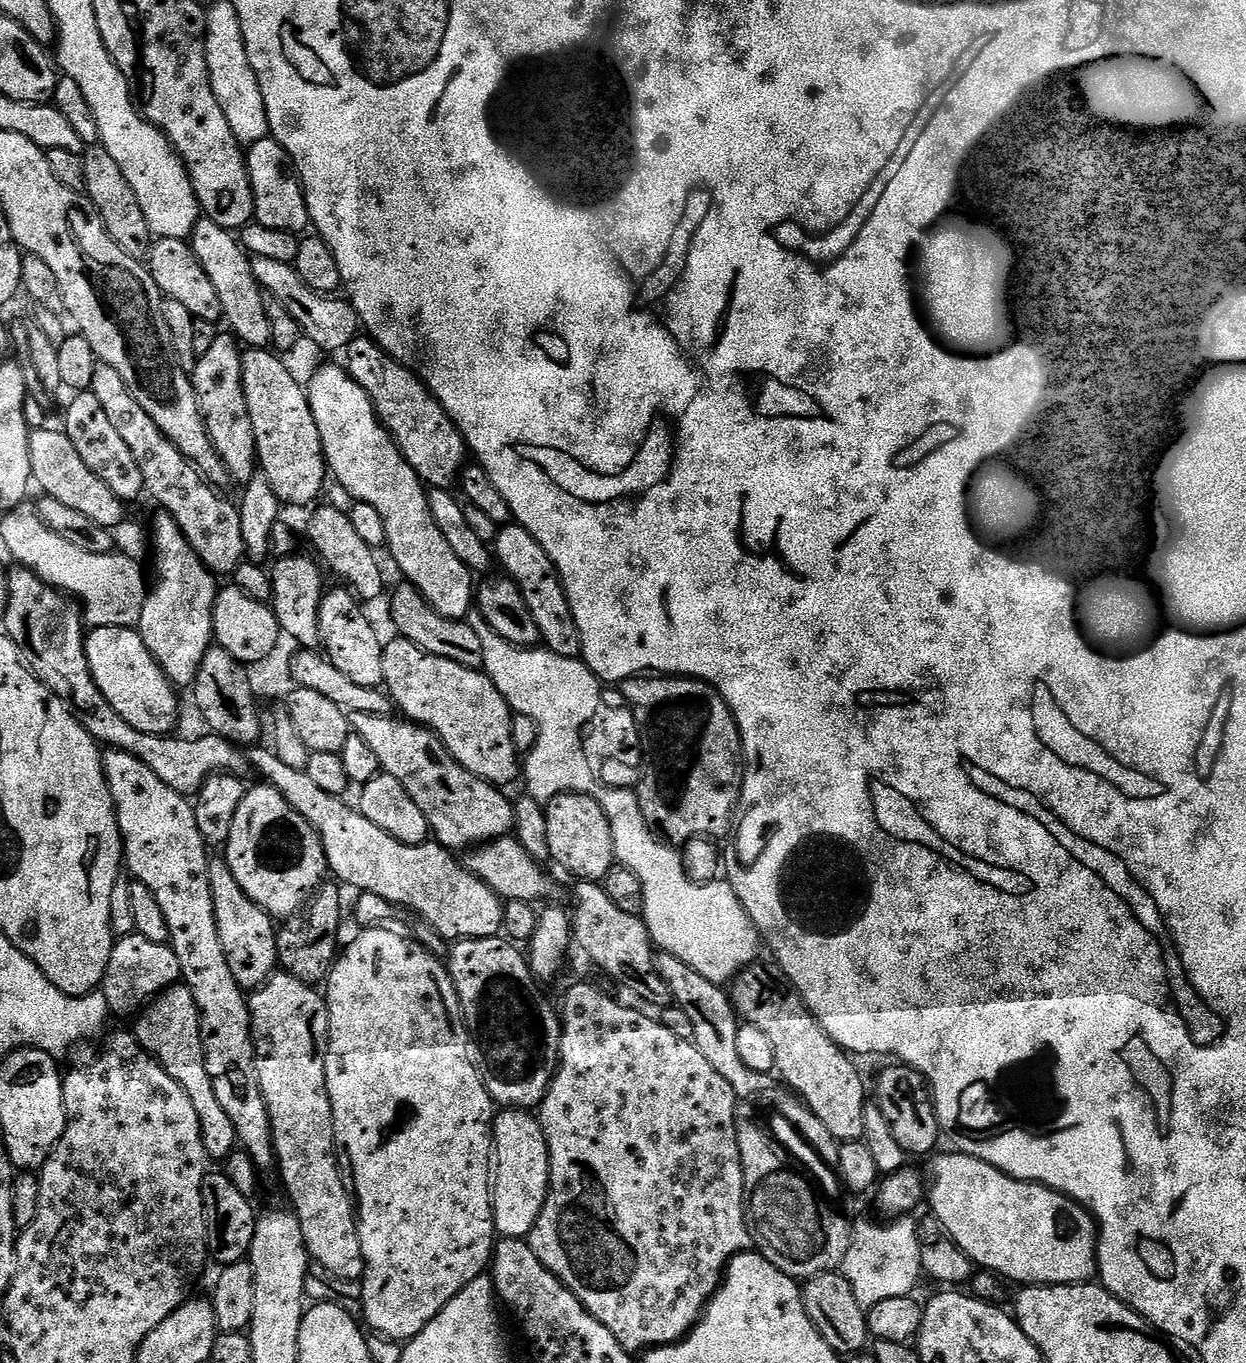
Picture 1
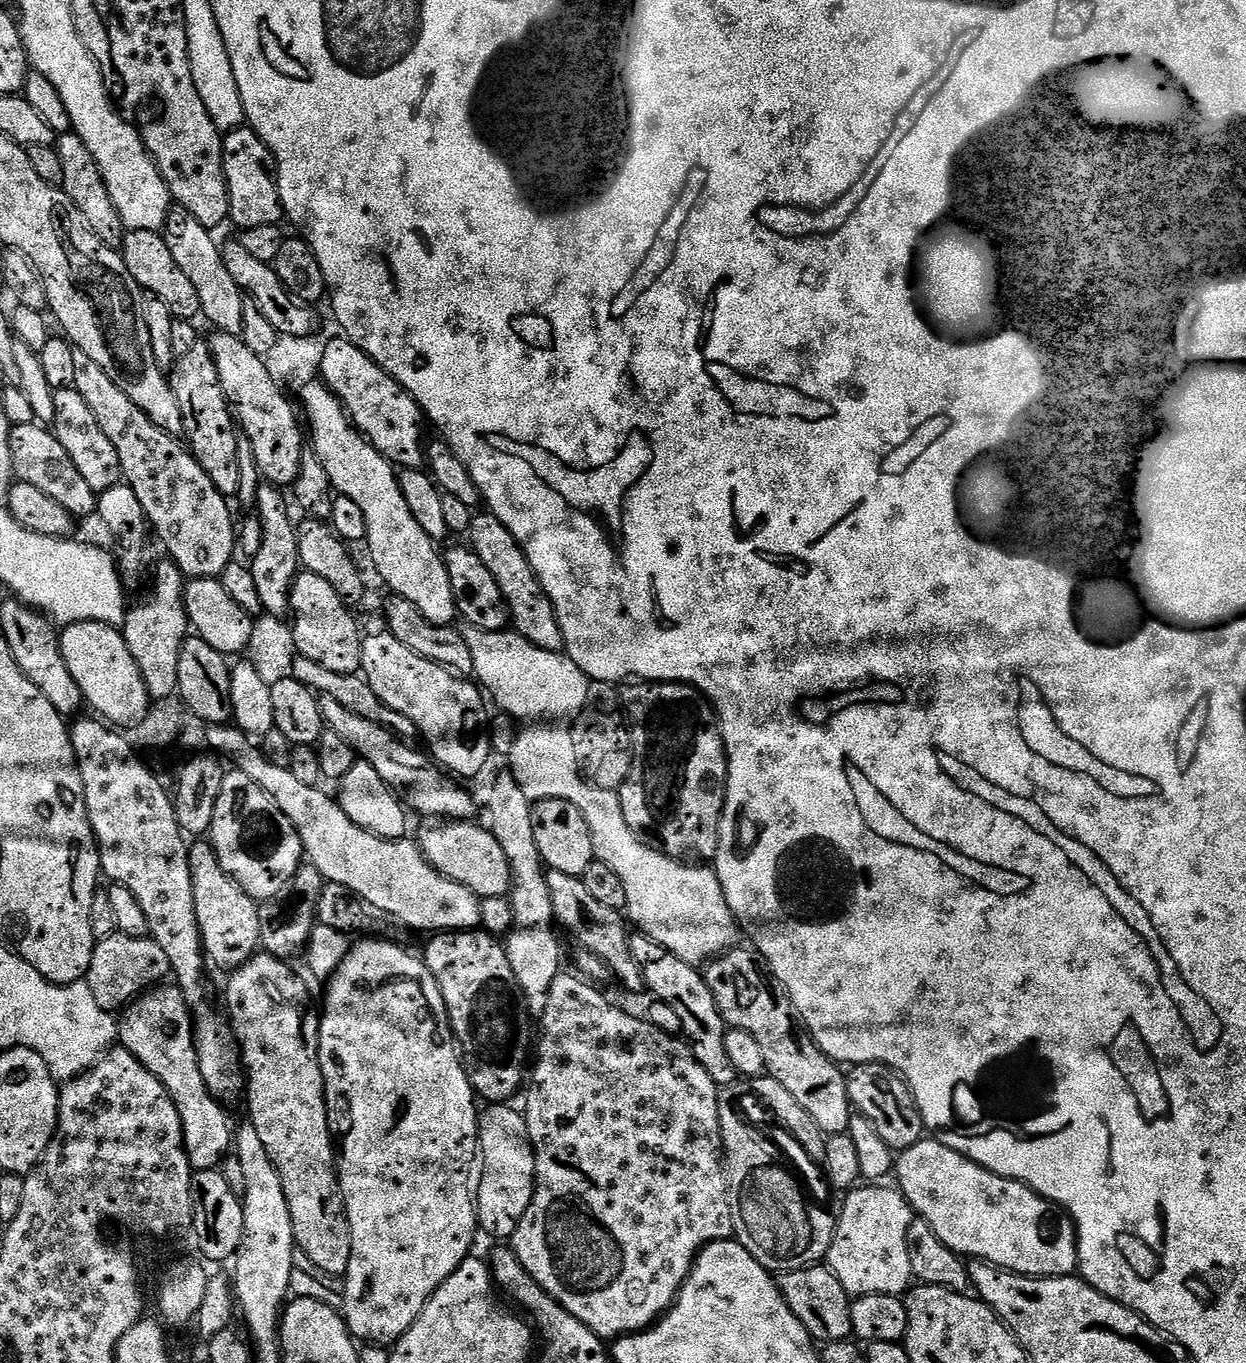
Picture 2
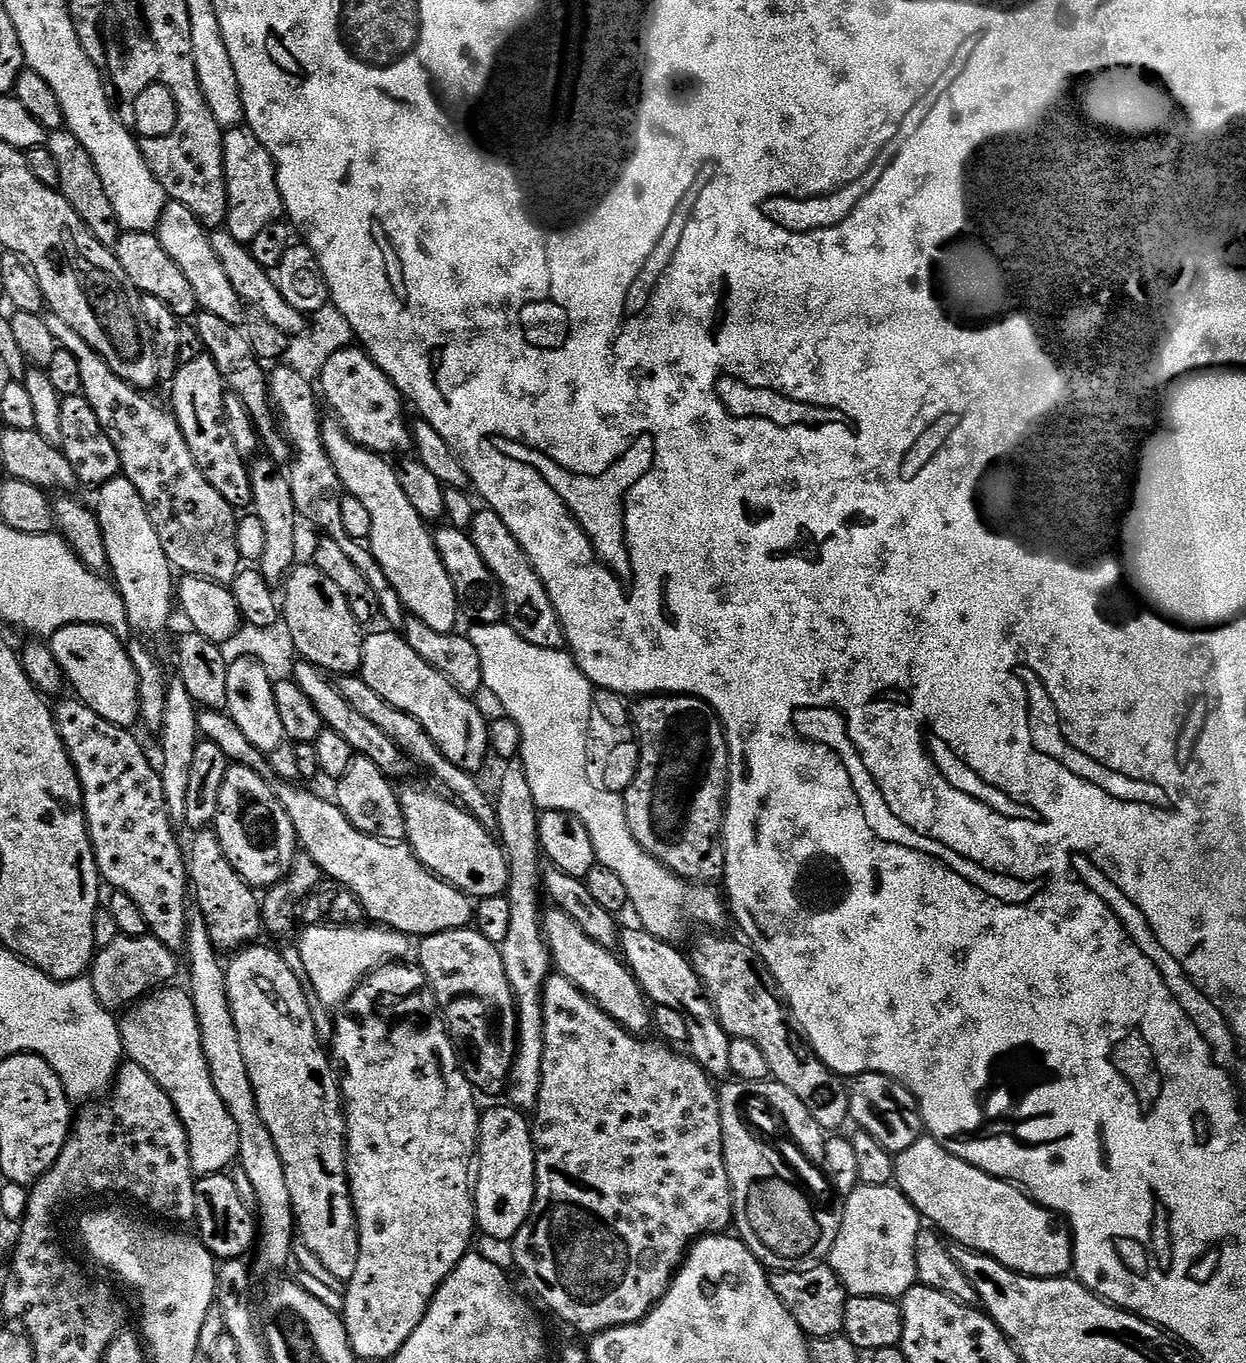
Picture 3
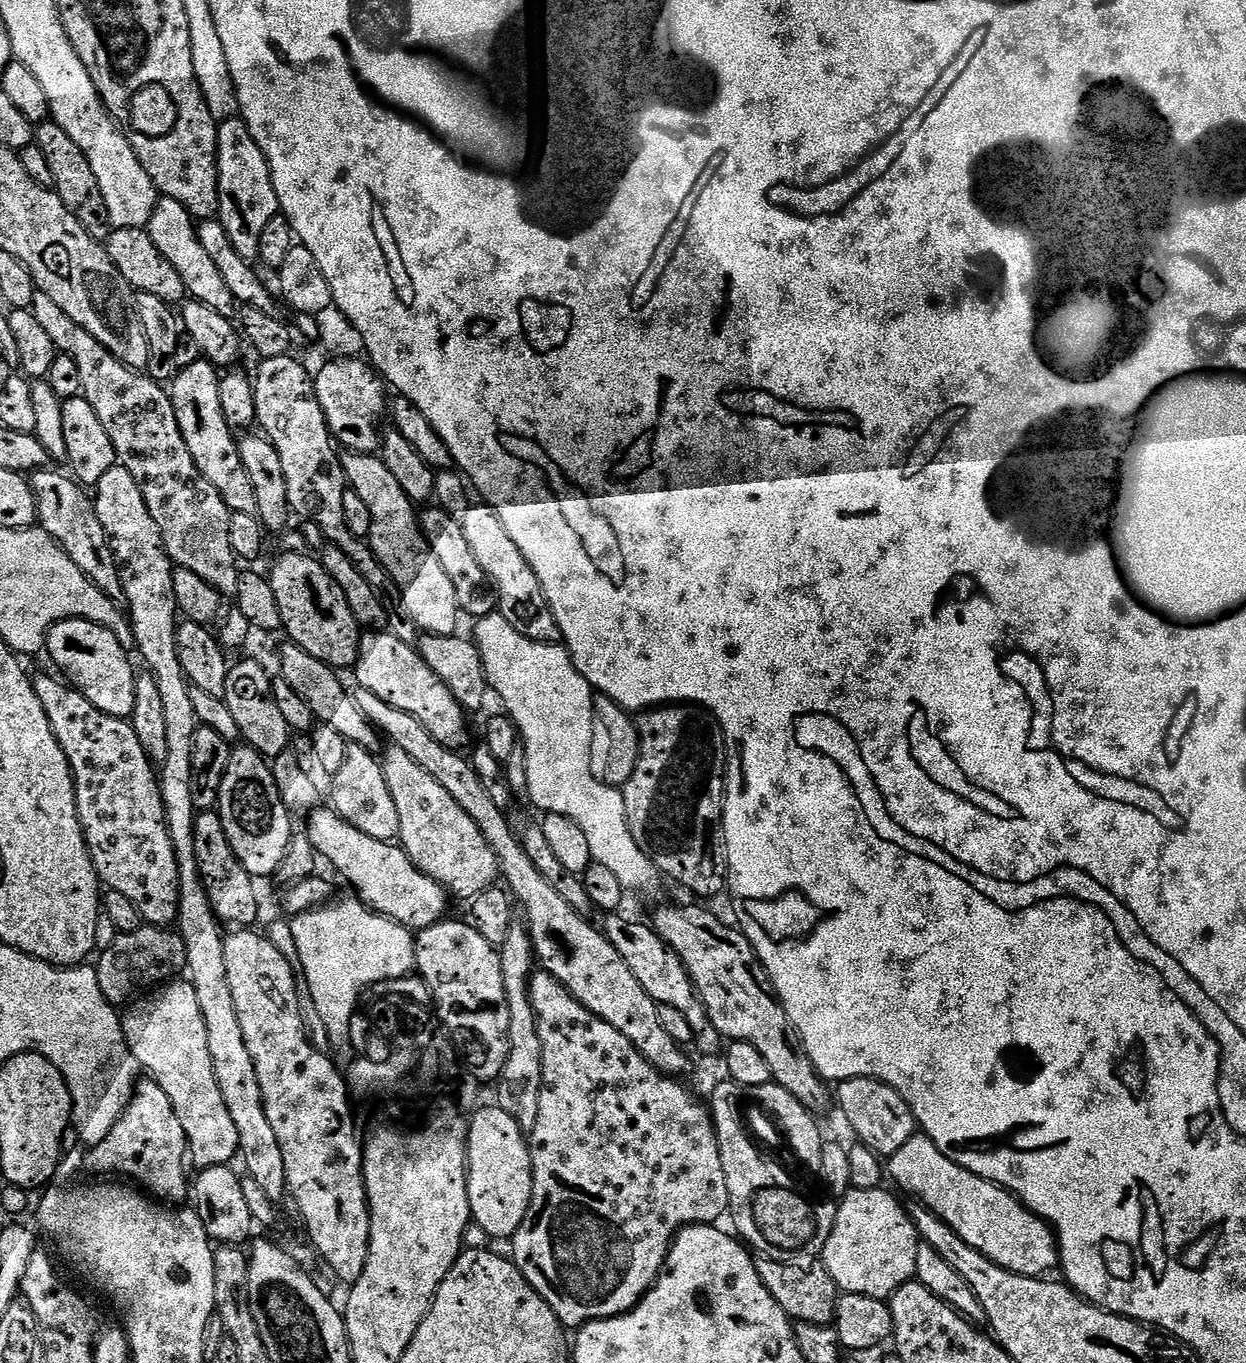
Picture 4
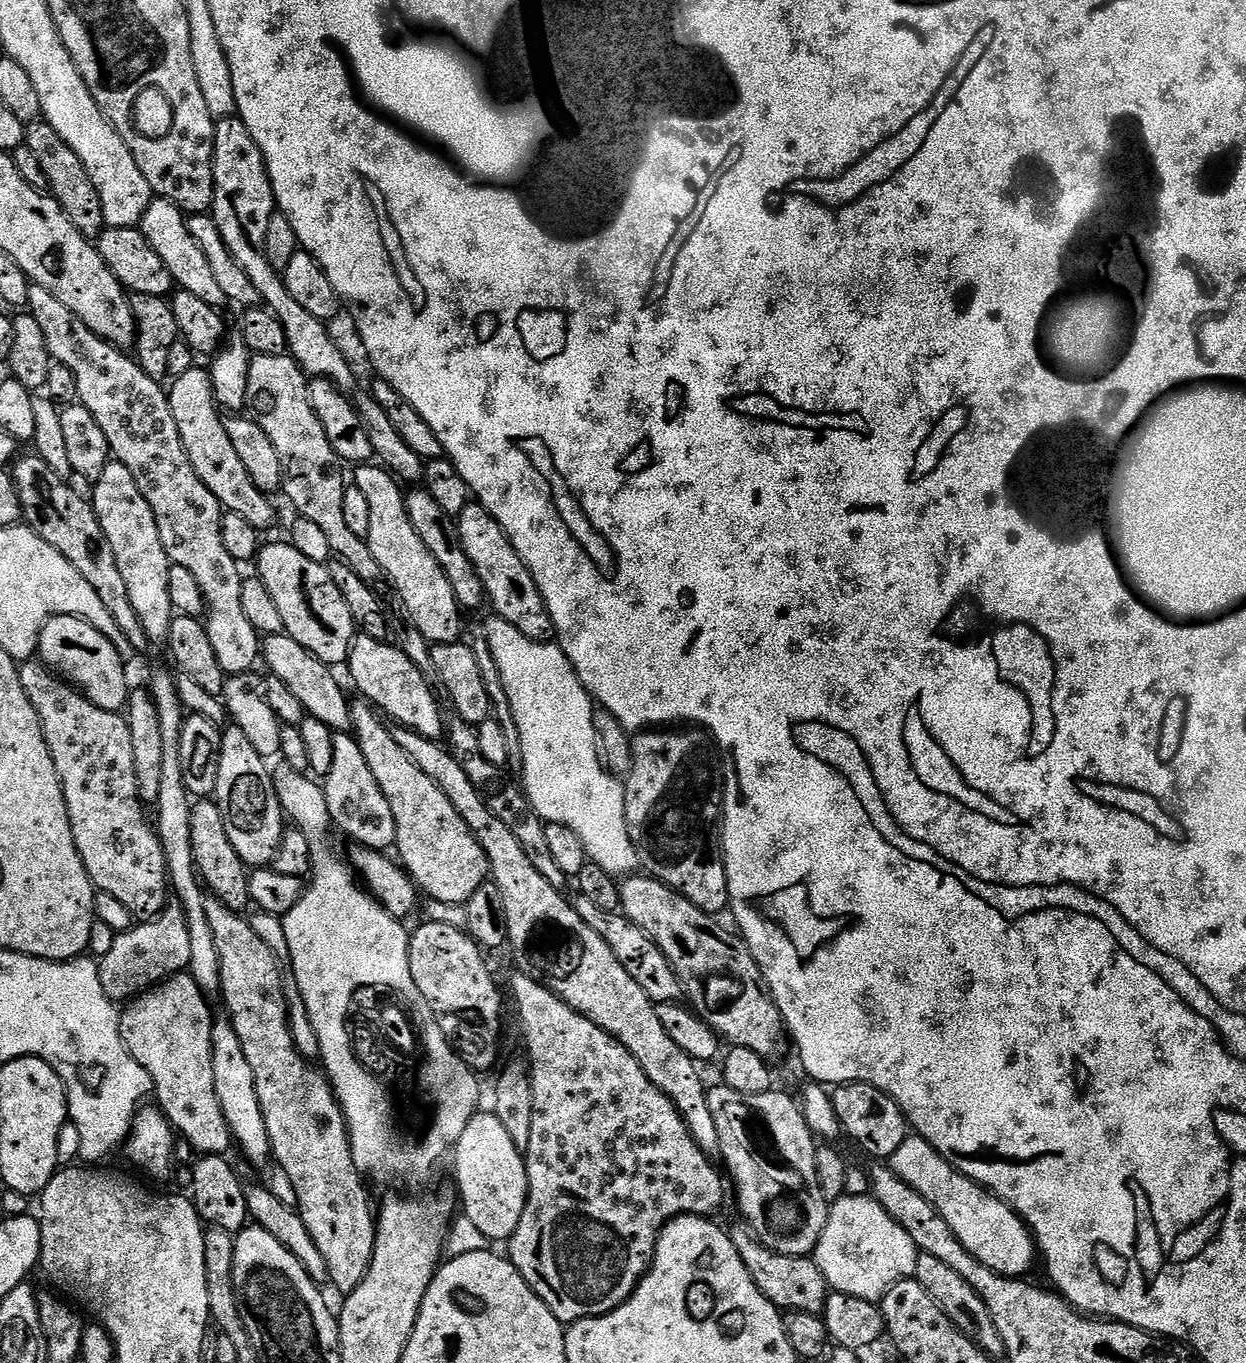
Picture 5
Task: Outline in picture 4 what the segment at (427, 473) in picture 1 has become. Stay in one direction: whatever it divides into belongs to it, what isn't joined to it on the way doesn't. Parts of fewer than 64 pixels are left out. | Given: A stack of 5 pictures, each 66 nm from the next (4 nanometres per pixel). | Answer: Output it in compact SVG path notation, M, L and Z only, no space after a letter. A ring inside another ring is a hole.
M332 358L329 361L321 366L320 373L315 373L314 390L318 394L318 406L322 406L322 414L326 414L332 439L345 453L373 455L382 436L380 423L383 420L385 423L390 408L389 397L384 397L386 385L371 363L363 359Z

